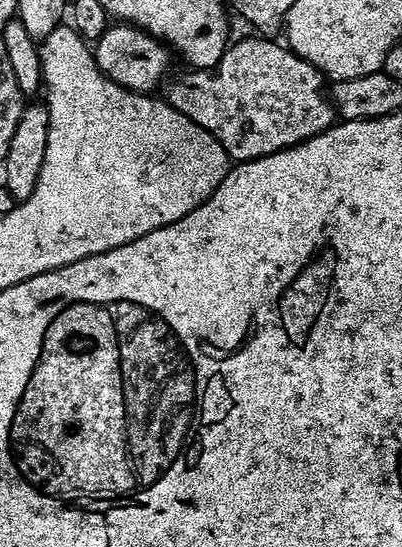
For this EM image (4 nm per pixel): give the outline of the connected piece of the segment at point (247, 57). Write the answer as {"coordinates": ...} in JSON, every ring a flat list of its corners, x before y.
{"coordinates":[[267,36,243,38,224,49,221,60,210,70,188,69,188,74,168,81,165,100,177,112,189,116,205,132,209,132,225,148,228,159,248,162,261,156,269,156,278,150,296,146,327,130,336,121,337,115,325,93,325,78,319,69,297,56,286,45,278,46]]}

